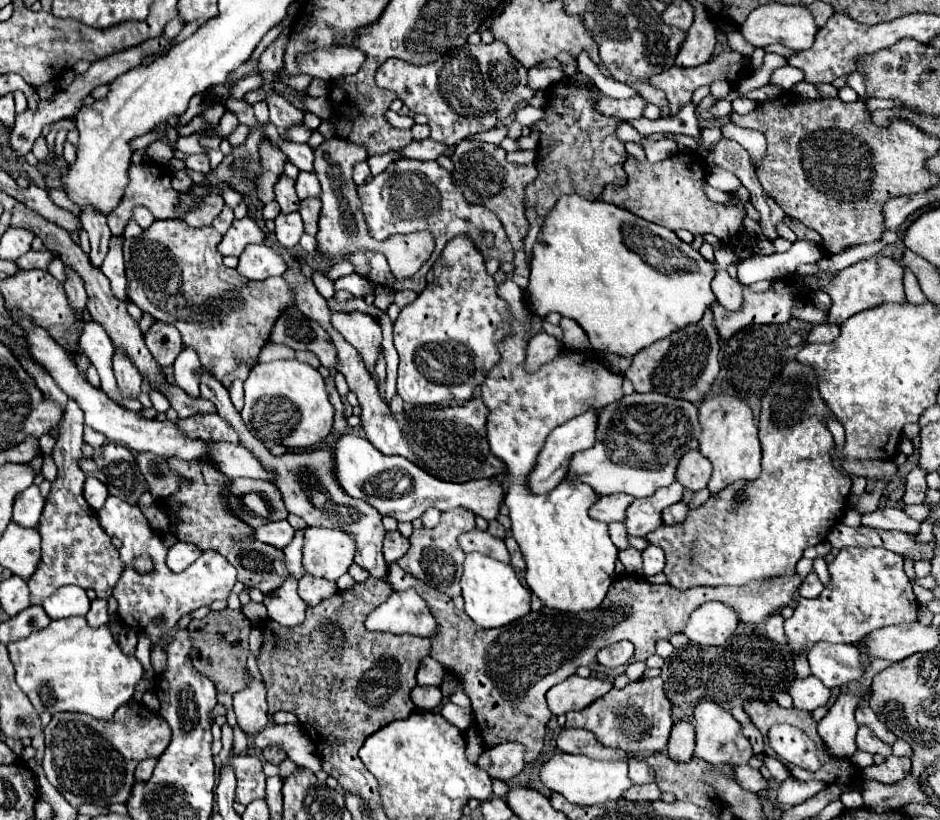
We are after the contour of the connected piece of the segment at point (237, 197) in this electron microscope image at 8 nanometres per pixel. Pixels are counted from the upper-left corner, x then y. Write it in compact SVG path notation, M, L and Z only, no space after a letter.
M222 185L222 197L224 197L226 205L228 205L228 207L232 207L232 209L234 209L242 199L244 199L238 191L230 189L230 185Z

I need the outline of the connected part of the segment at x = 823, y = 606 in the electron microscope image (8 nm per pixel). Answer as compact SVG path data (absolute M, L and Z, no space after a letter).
M880 547L842 549L828 565L832 577L822 595L816 599L800 599L794 615L784 621L790 655L798 657L802 651L808 653L818 641L856 643L874 629L916 621L918 603L902 565L902 557Z

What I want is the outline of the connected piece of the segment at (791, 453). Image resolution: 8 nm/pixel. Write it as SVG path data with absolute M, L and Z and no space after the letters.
M796 359L788 361L784 365L782 373L780 373L780 379L762 397L762 409L760 409L760 421L758 421L758 429L760 429L758 435L760 435L760 443L762 443L762 475L760 475L760 479L744 483L742 489L734 489L734 485L730 485L724 491L720 491L720 495L710 497L702 507L692 509L682 523L676 523L672 527L662 525L660 529L656 529L654 533L648 533L644 537L648 543L652 543L652 545L656 545L664 551L666 567L664 567L663 572L666 575L666 583L670 587L674 587L678 591L686 591L690 587L702 587L702 585L742 585L742 583L748 583L748 581L762 581L762 579L776 577L776 575L796 573L796 563L802 557L802 551L806 547L822 543L826 539L826 535L830 533L830 529L838 523L838 519L842 519L842 515L846 513L846 499L848 499L848 493L852 489L852 479L848 475L840 473L832 463L830 451L834 447L834 439L832 439L832 433L826 427L826 419L830 419L830 417L834 417L834 415L818 393L818 375L814 373L814 369L810 369L808 365L802 365Z

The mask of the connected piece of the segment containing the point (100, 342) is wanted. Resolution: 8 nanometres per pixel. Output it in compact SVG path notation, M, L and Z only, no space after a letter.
M88 321L84 325L84 331L80 335L80 349L90 357L92 365L98 369L100 379L102 379L102 391L116 401L120 407L130 409L130 411L142 411L142 405L138 399L130 399L130 397L122 397L118 393L114 375L112 375L112 355L114 355L114 345L108 337L108 333L96 323L96 321Z

